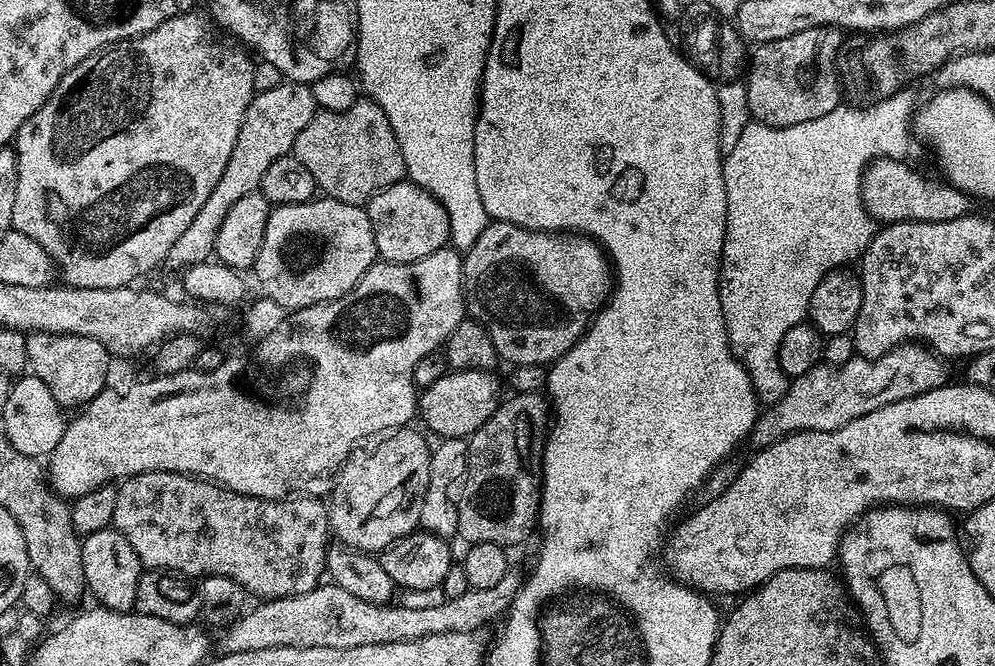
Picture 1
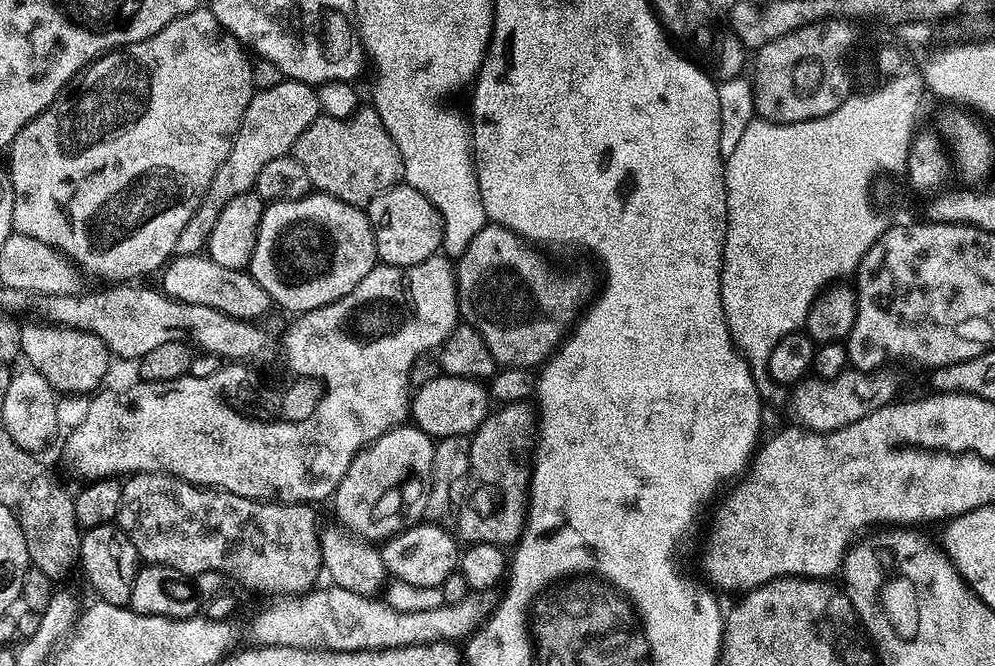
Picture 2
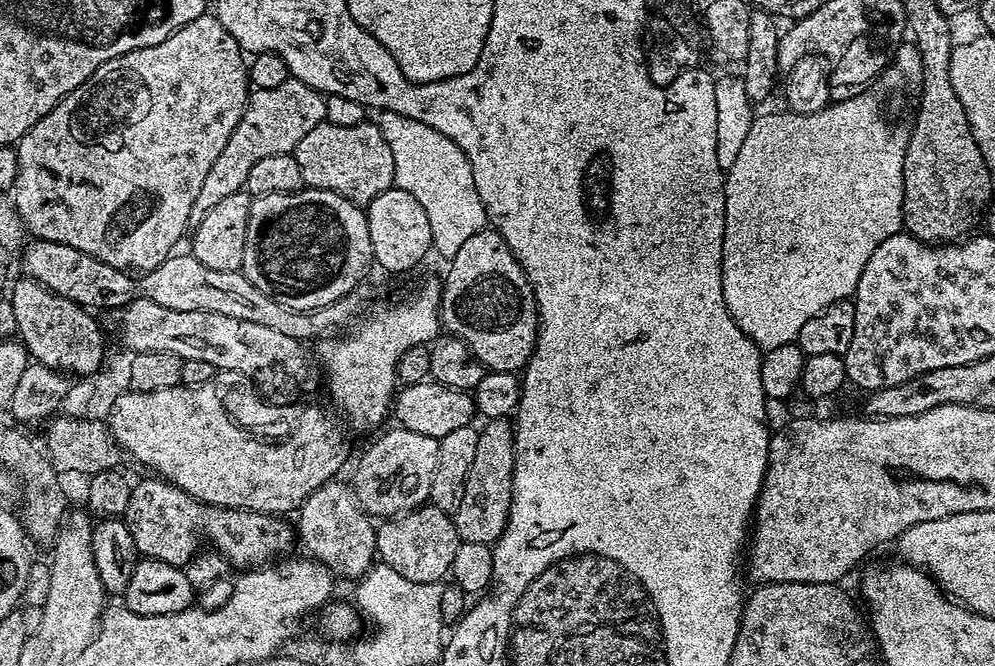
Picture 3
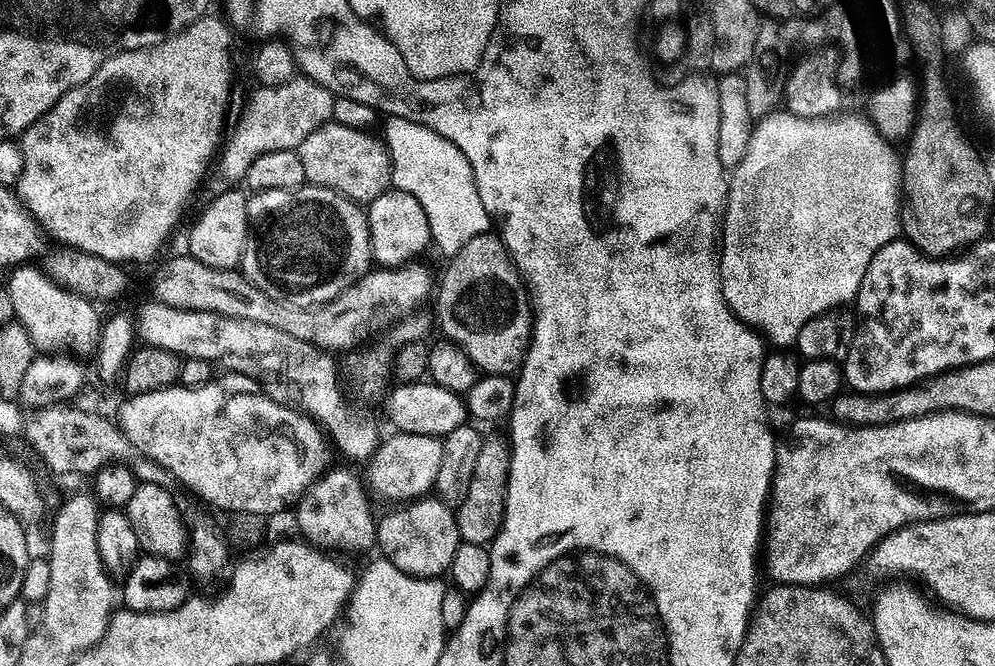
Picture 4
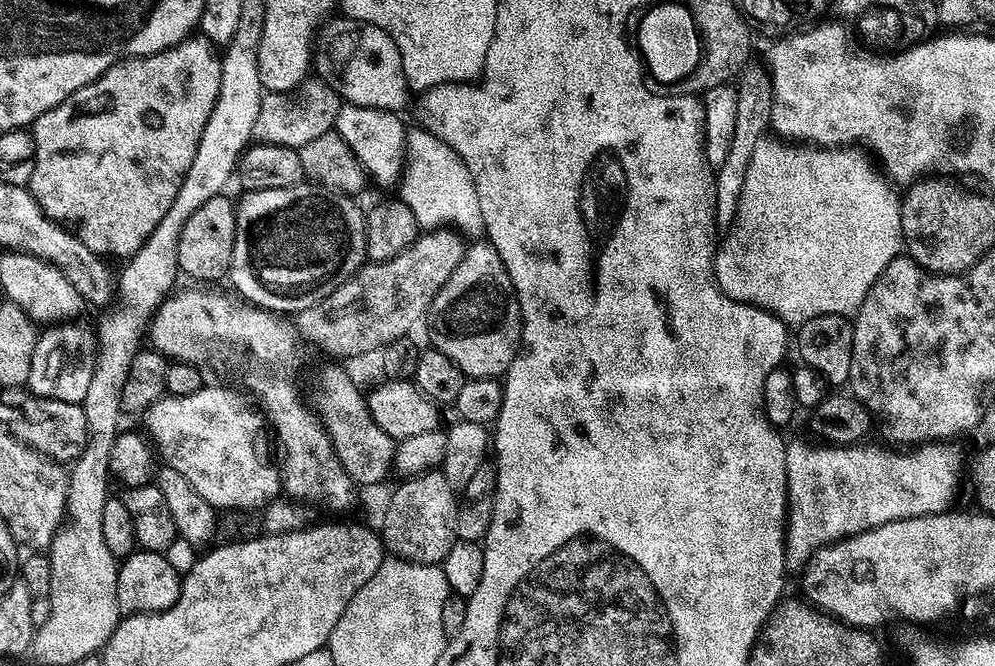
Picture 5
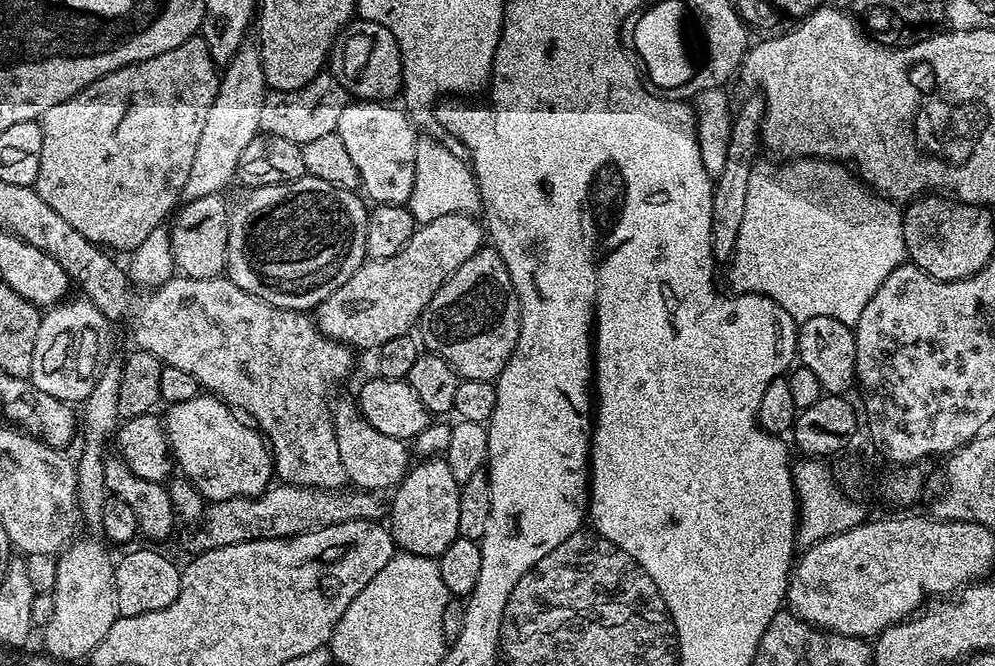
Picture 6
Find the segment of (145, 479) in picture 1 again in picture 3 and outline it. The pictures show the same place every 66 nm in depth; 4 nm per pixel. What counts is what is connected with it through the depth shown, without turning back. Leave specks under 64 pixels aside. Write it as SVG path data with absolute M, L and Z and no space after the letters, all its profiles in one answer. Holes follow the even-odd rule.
M163 478L135 481L130 494L130 506L122 517L134 538L134 546L141 557L173 564L175 568L184 568L197 552L201 551L200 540L209 540L215 551L221 552L236 570L251 570L275 561L294 540L294 532L288 529L287 519L266 512L252 512L248 508L219 508L214 504L204 504L195 500L179 484L170 484Z

